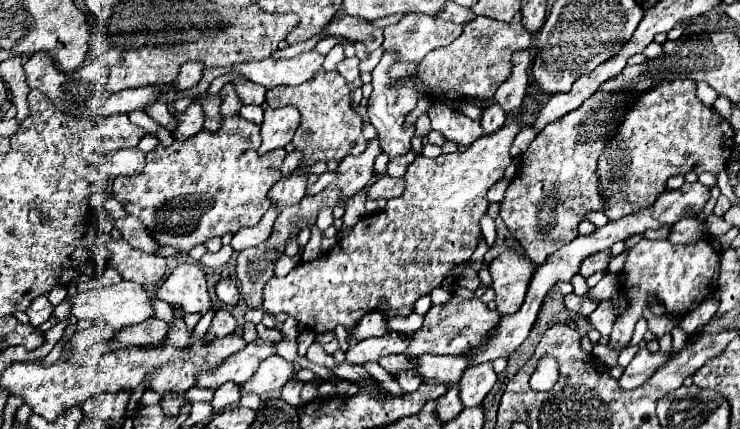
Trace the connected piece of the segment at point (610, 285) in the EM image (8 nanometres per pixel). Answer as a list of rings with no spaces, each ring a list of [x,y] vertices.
[[[608,272],[594,288],[588,290],[588,298],[594,300],[594,302],[602,302],[602,300],[610,300],[620,288],[620,282],[618,282],[618,276]]]

